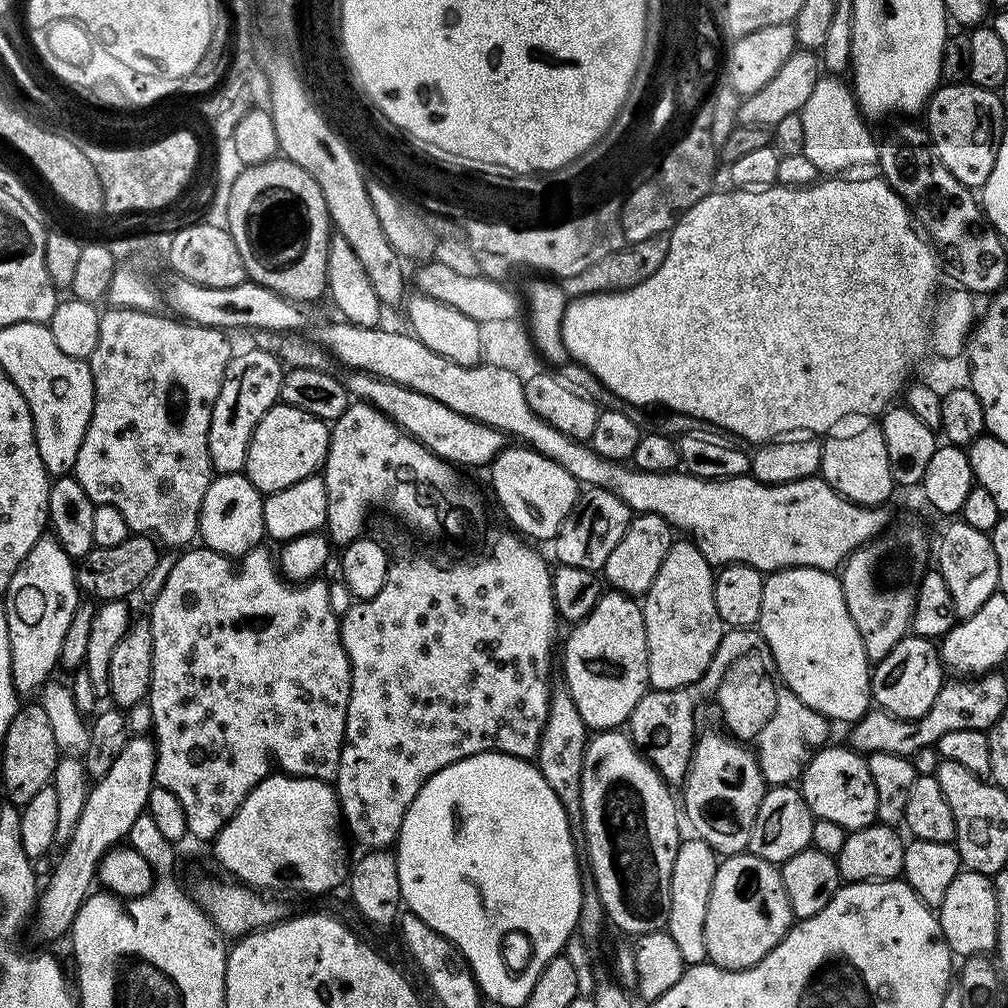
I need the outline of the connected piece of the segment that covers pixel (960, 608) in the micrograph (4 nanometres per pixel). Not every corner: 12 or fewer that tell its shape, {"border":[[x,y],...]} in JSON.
{"border":[[955,522],[934,560],[957,617],[1000,586],[991,535]]}

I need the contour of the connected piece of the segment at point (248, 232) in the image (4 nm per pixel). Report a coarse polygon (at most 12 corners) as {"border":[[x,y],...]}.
{"border":[[245,165],[227,230],[249,279],[325,297],[332,223],[312,174]]}

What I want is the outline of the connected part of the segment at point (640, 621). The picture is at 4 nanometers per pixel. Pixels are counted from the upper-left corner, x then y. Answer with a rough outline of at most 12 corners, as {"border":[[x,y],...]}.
{"border":[[608,590],[564,640],[588,730],[649,691],[643,607]]}

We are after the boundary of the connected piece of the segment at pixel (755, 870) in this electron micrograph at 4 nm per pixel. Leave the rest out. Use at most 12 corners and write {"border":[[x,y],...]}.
{"border":[[717,863],[706,954],[752,968],[793,923],[777,865]]}

